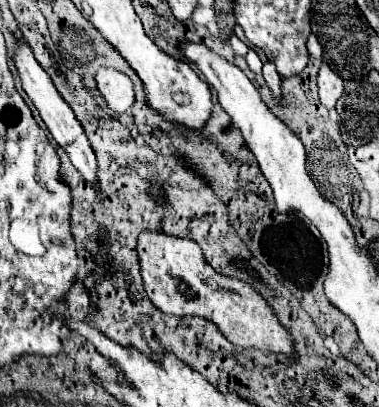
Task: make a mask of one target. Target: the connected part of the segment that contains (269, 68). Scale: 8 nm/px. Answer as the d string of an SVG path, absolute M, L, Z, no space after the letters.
M266 61L266 63L264 63L264 71L262 71L262 75L264 75L268 87L274 91L274 97L276 97L276 101L278 101L278 97L280 97L280 75L278 75L274 63Z

